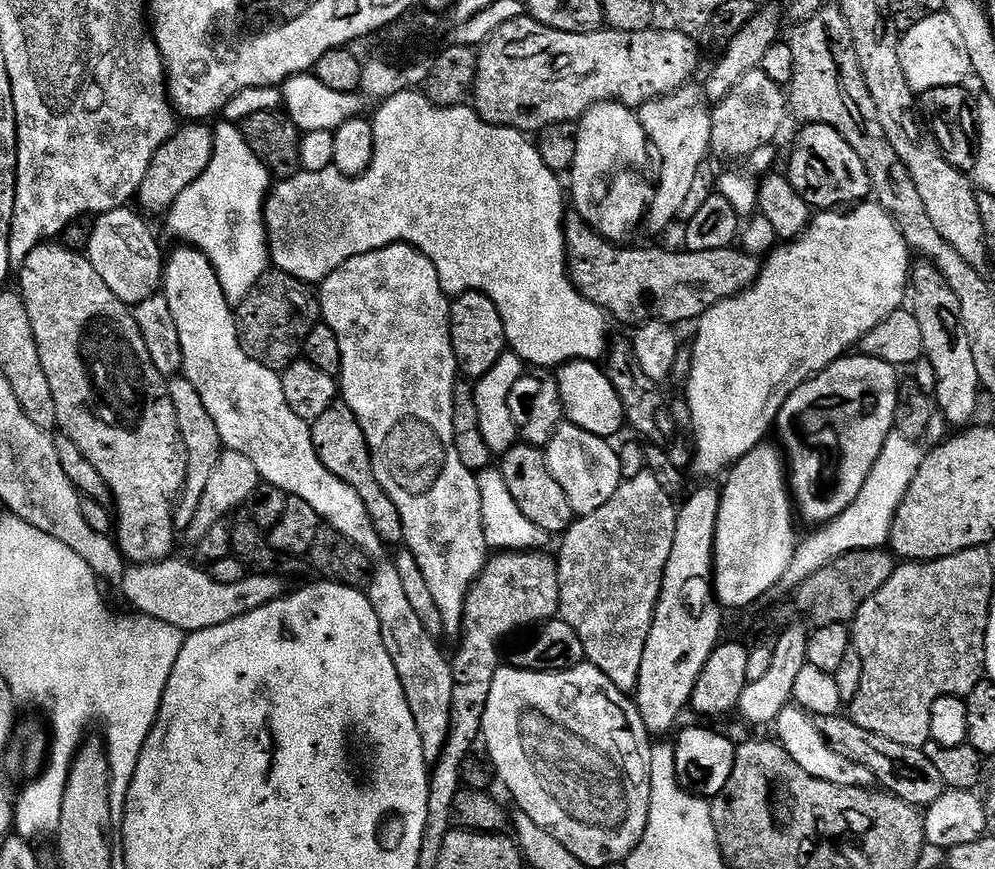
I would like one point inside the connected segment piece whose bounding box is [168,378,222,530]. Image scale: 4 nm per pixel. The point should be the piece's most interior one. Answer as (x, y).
(201, 438)

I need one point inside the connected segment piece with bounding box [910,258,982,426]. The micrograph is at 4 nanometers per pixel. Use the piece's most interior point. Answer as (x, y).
(946, 347)

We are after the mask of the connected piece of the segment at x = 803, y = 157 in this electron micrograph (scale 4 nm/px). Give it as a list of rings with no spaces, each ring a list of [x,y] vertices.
[[[804,124],[792,144],[792,157],[788,160],[786,175],[795,191],[805,200],[812,210],[836,210],[841,206],[855,206],[867,201],[872,196],[872,183],[866,174],[866,166],[854,150],[850,150],[850,142],[825,124]]]

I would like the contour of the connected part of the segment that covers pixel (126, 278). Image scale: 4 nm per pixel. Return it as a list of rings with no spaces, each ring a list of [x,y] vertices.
[[[128,206],[115,208],[95,217],[86,255],[102,282],[118,294],[123,304],[135,306],[161,291],[166,256],[163,251],[160,253],[160,244],[143,220],[145,217],[130,209]]]

